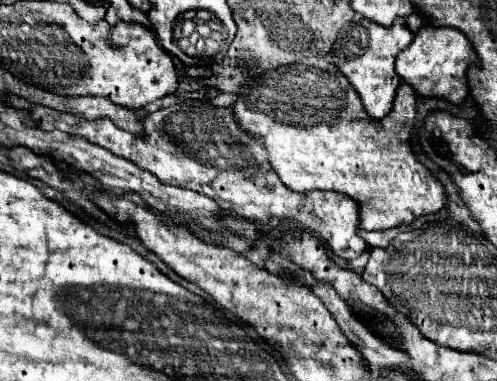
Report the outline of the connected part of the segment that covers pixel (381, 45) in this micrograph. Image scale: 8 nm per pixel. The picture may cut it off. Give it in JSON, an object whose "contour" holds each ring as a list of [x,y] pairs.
{"contour":[[[397,17],[391,27],[377,25],[369,19],[355,19],[341,29],[341,33],[337,35],[337,41],[333,43],[333,49],[331,49],[333,59],[331,61],[351,81],[351,85],[355,87],[355,91],[359,93],[359,97],[363,101],[363,107],[375,119],[385,117],[393,107],[395,91],[401,81],[399,75],[395,73],[395,57],[411,41],[413,41],[413,33],[409,31],[405,19]]]}

